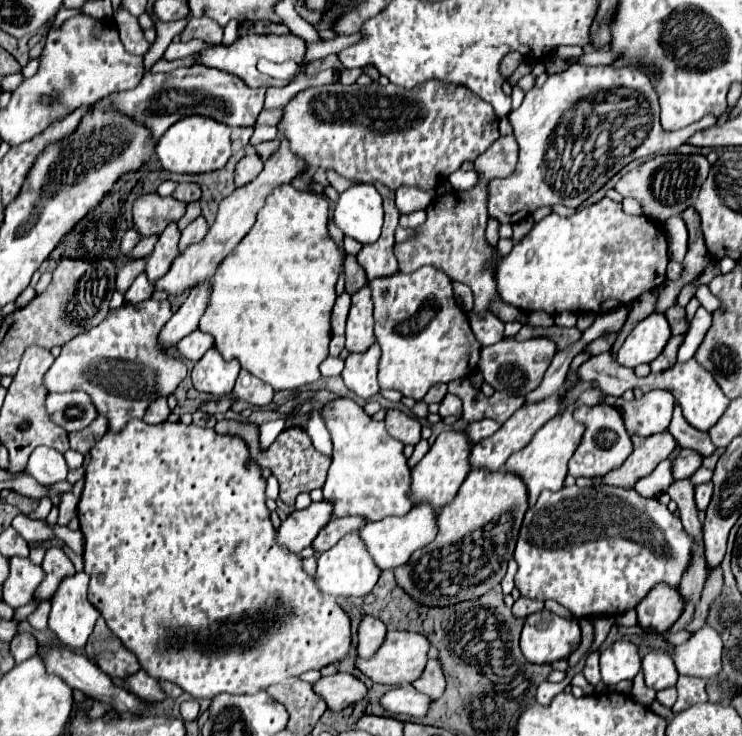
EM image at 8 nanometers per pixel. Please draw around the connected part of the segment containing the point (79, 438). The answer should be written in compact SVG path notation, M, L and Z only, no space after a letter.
M98 416L90 426L78 432L70 432L70 448L86 454L106 432L108 432L108 420L104 416Z

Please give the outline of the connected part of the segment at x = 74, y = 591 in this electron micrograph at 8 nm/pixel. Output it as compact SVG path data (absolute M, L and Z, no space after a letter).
M76 572L66 576L56 594L52 596L52 612L50 612L50 630L58 636L58 626L64 626L60 632L60 642L70 646L72 650L84 648L92 628L100 616L92 602L88 602L88 582L90 576L86 572Z

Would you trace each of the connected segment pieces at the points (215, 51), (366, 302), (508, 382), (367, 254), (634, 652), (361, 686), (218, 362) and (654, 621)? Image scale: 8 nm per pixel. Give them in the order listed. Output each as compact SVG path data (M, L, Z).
M294 34L286 36L244 36L230 46L214 46L210 50L200 52L200 64L210 68L218 68L242 78L251 88L282 87L306 66L306 42Z
M362 286L356 294L352 294L352 306L346 324L346 350L350 352L364 352L368 346L376 342L372 334L372 298L370 288Z
M532 338L526 342L506 340L506 342L498 342L498 344L482 348L482 358L478 362L478 368L482 370L484 380L494 390L512 394L512 396L524 396L540 384L546 368L552 362L552 354L556 354L556 352L558 352L556 344L550 342L548 338Z
M384 200L384 228L378 242L370 246L362 246L358 252L358 262L364 266L368 280L378 276L388 276L398 270L398 262L394 258L394 230L398 226L398 210L394 200Z
M618 640L600 654L602 682L614 686L622 680L632 680L640 670L640 654L632 642Z
M336 664L324 666L320 672L326 678L320 678L314 684L314 690L326 700L328 708L334 710L334 712L340 712L342 708L346 708L346 706L362 700L368 694L368 686L360 678L356 678L352 674L338 672Z
M210 348L198 364L192 368L192 384L196 390L212 394L212 396L224 396L232 392L236 376L238 376L238 360L224 362L222 354L218 354L216 348Z
M654 586L650 594L636 606L638 626L648 632L666 632L682 614L684 602L676 588Z

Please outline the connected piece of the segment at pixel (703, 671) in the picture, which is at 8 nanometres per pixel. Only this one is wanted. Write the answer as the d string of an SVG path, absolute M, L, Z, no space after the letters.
M704 626L694 632L686 644L676 646L672 658L680 674L710 680L722 672L722 650L724 644L720 634L714 628Z

